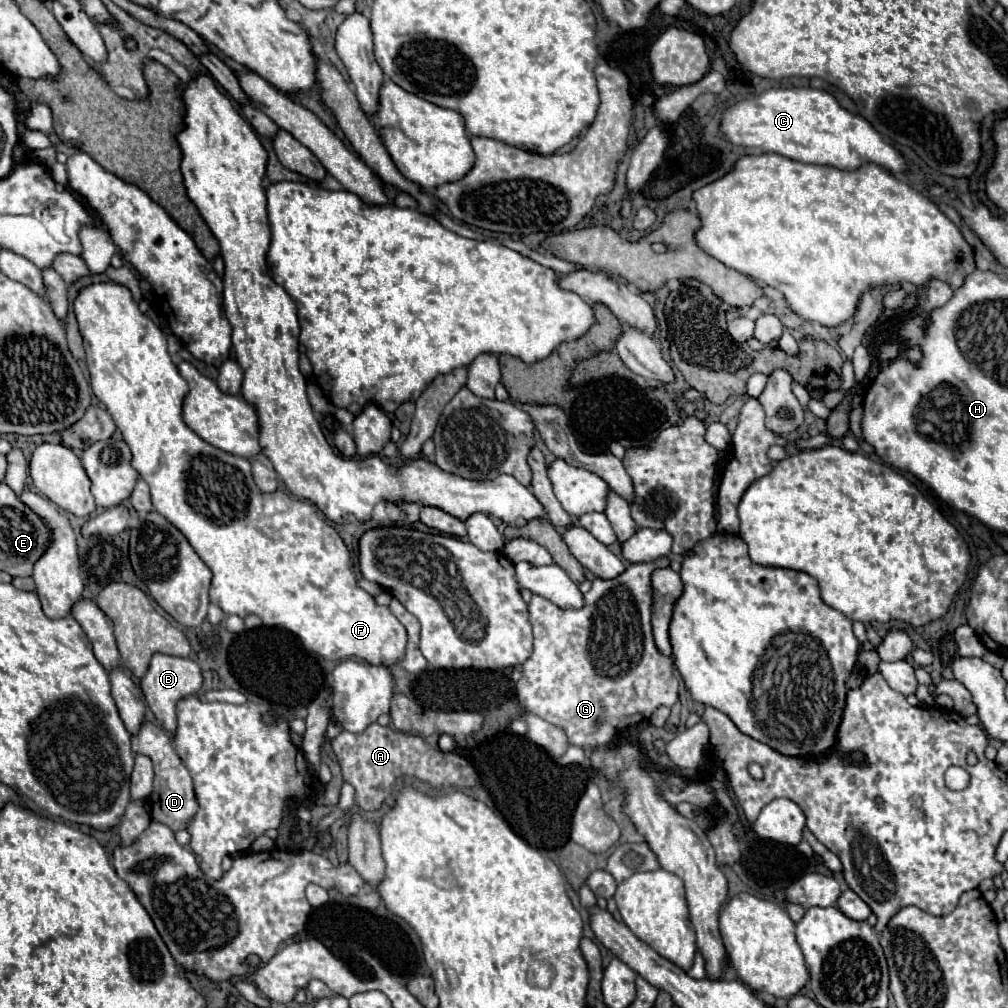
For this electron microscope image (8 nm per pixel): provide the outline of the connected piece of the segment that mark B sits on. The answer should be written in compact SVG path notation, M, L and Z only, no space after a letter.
M154 654L148 672L142 676L140 680L144 698L150 706L150 710L154 712L156 720L160 722L160 726L164 726L168 732L176 730L176 702L184 696L196 694L202 686L202 672L198 668L198 664L190 658L178 658L178 656L170 656L170 654Z

